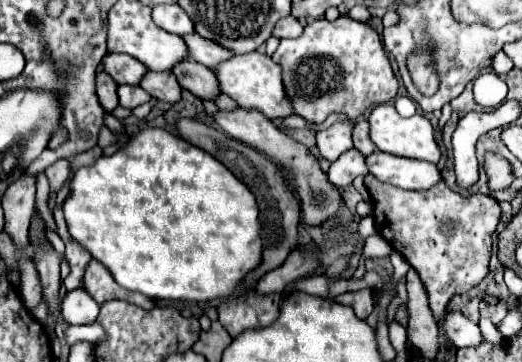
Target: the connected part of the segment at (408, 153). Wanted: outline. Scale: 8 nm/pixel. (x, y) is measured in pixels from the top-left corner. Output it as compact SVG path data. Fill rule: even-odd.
M379 104L373 108L369 116L371 124L371 140L381 152L389 152L393 156L405 156L405 158L417 158L417 160L427 160L427 162L439 162L441 150L435 142L435 130L431 122L425 116L411 116L411 118L401 118L395 110L393 104Z

